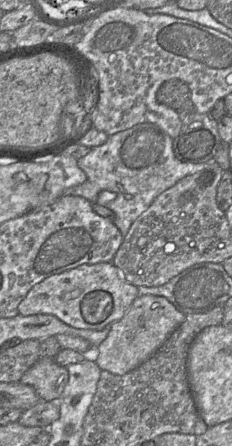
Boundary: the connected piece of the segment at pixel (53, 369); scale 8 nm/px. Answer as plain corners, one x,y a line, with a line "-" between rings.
40,357
23,374
19,382
31,386
40,400
58,402
68,382
68,371
54,358

